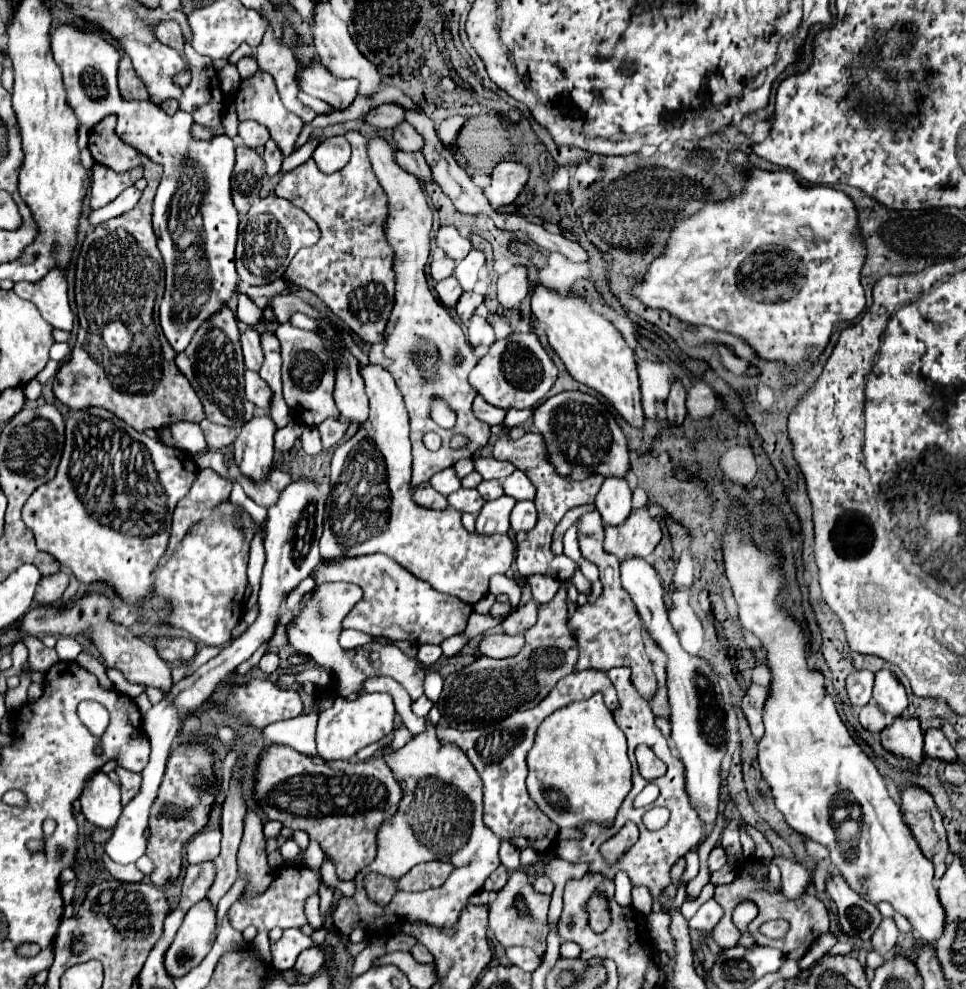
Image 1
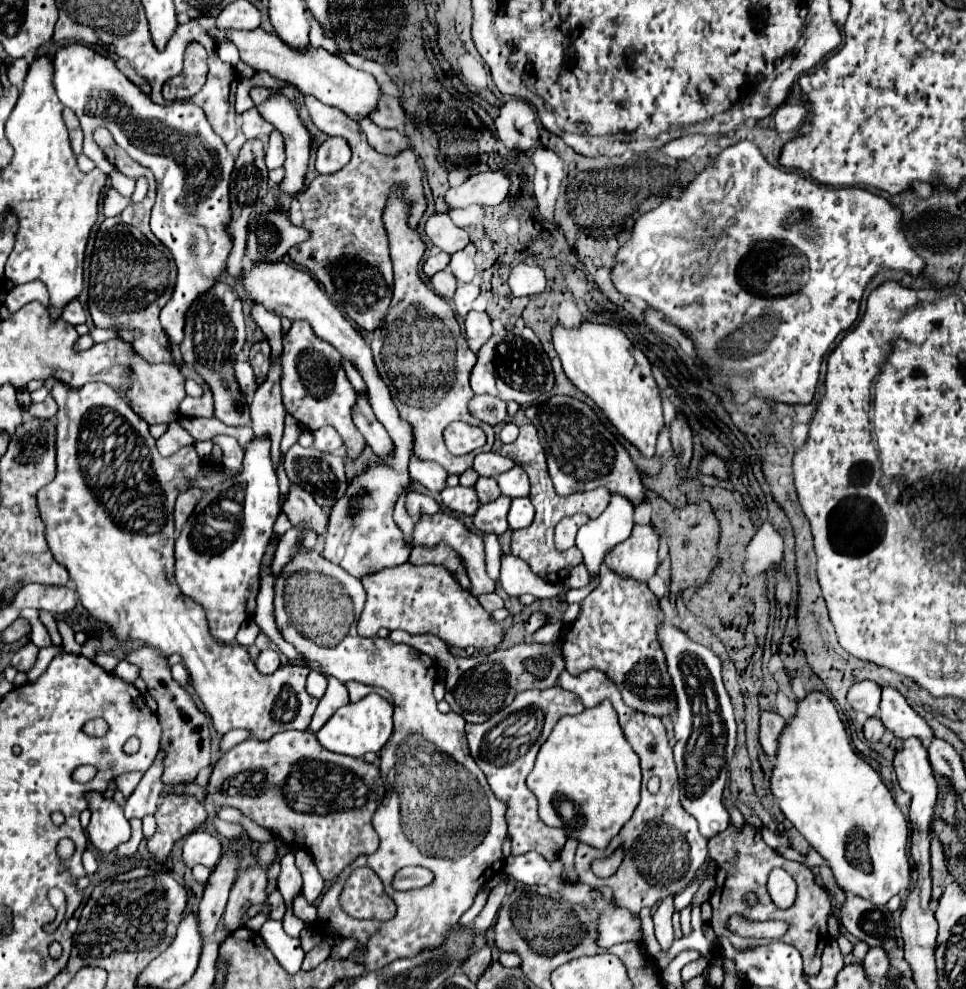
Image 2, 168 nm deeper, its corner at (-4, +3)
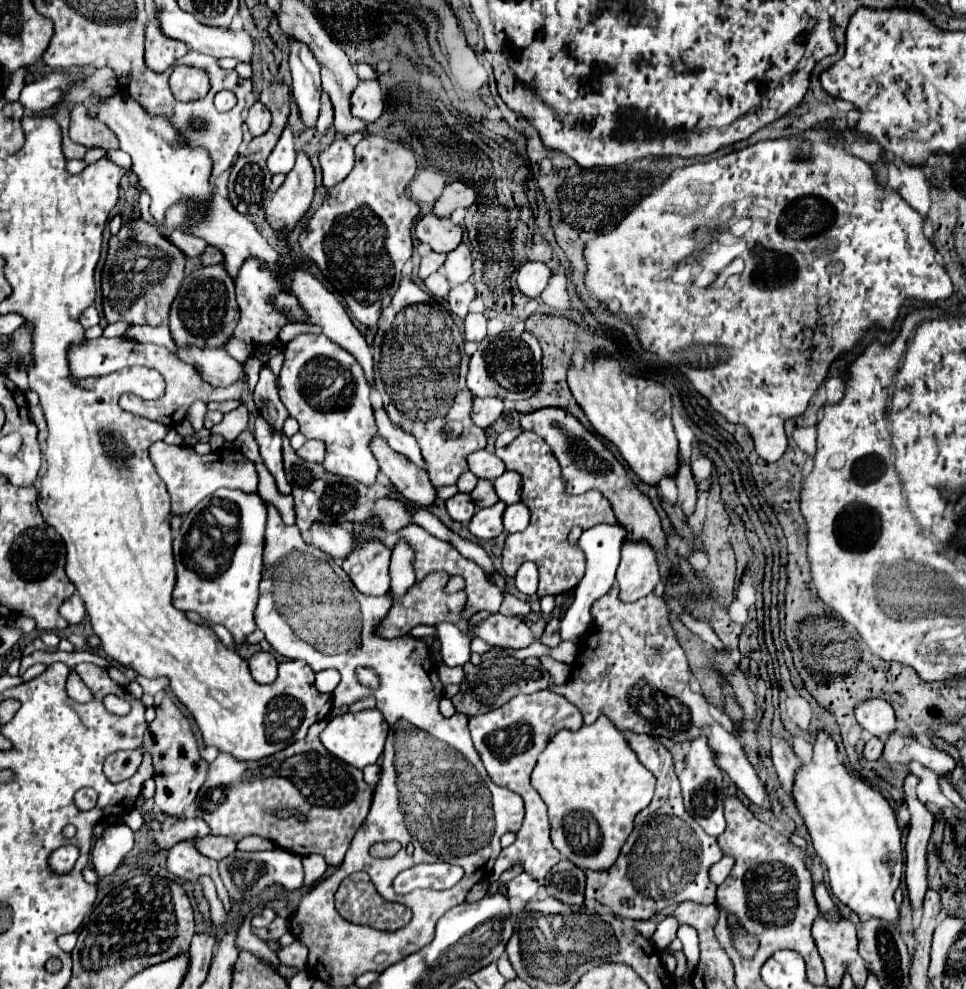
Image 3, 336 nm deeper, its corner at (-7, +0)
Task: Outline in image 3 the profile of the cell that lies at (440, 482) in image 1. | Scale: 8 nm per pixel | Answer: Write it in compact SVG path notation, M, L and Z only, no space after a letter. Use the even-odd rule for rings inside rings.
M383 406L373 408L373 412L375 412L375 422L377 422L377 428L379 428L379 434L387 440L387 444L395 452L407 456L415 466L419 466L421 470L427 472L427 464L425 464L425 460L421 456L421 450L419 450L417 440L411 438L411 434L403 432L399 426L395 426L395 422L387 416L387 412L385 412Z

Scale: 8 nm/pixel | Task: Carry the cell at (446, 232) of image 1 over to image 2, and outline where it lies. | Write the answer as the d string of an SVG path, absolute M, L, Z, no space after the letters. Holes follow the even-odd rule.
M434 213L424 225L424 233L432 245L436 245L438 249L450 255L464 249L470 243L468 233L456 227L446 213Z

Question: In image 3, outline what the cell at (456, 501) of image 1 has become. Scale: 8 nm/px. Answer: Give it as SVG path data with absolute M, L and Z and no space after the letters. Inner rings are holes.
M455 494L453 498L447 500L447 512L453 520L457 522L469 522L475 514L475 504L469 494Z

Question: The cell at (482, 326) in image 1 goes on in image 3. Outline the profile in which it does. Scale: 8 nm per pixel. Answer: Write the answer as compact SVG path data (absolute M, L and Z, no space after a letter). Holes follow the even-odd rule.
M467 314L465 318L465 338L481 342L487 336L487 318L483 314Z

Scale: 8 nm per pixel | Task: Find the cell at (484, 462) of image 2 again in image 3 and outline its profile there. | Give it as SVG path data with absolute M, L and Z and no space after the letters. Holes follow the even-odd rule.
M477 450L475 454L471 454L471 458L467 458L469 462L469 470L477 476L477 478L485 478L485 480L495 480L505 472L505 464L501 458L497 458L495 454L487 452L487 450Z

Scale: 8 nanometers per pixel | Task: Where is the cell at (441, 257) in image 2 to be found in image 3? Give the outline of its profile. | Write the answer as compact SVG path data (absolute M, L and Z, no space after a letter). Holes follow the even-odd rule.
M429 252L427 256L421 258L421 268L419 268L419 276L421 278L427 278L429 274L437 272L445 262L445 256L443 254L437 254L437 252Z

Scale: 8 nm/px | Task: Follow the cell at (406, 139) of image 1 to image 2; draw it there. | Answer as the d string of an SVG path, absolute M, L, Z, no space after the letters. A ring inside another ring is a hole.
M380 95L380 107L376 107L376 111L372 111L372 115L368 115L376 125L386 127L386 129L396 129L398 125L406 123L406 115L404 109L400 107L398 97L392 95Z

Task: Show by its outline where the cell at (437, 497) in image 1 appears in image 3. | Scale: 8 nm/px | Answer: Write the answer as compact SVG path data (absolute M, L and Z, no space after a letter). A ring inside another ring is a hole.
M383 498L373 506L371 514L381 516L383 530L387 530L387 532L397 532L411 524L411 510L401 500L395 502L391 498Z

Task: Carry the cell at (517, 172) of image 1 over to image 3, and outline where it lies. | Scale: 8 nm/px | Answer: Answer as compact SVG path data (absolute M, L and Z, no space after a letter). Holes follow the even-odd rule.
M451 182L451 184L445 186L441 198L433 206L433 212L437 216L447 218L447 216L451 216L453 210L457 210L457 208L469 208L477 200L479 200L479 196L477 196L477 192L469 184L465 184L465 182Z

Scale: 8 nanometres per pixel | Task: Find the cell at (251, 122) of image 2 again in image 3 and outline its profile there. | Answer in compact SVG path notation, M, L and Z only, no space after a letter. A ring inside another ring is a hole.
M259 100L249 108L247 126L249 126L249 132L251 132L253 138L265 134L269 130L269 126L271 126L271 114Z

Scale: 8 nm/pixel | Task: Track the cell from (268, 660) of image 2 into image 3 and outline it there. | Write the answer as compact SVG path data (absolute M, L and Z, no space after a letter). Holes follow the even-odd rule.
M257 652L249 658L249 670L259 684L271 684L277 678L277 658L273 652Z

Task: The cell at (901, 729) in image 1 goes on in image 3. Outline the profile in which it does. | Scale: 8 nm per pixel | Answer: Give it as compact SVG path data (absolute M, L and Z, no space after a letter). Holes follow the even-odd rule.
M907 774L903 782L905 802L911 812L909 822L909 834L907 834L907 860L905 860L905 882L909 892L909 902L913 910L919 910L923 906L923 898L929 886L927 880L927 846L929 836L935 826L935 816L929 812L929 808L917 798L915 788L919 784L919 778L913 774Z

